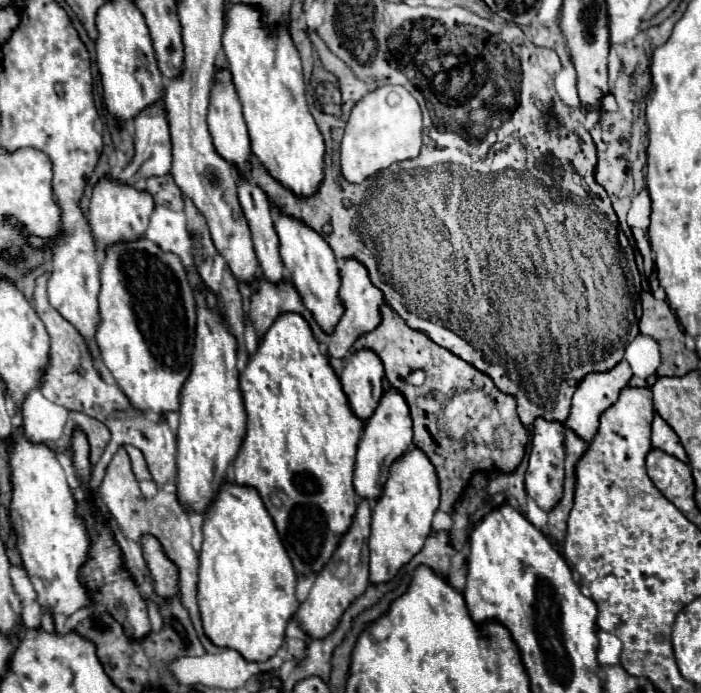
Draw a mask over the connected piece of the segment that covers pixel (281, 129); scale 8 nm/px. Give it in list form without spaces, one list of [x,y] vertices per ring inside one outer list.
[[[230,4],[226,10],[222,48],[240,96],[254,156],[294,194],[314,194],[324,178],[324,142],[312,114],[308,112],[300,56],[292,44],[290,30],[270,30],[264,20],[264,10],[258,6]]]

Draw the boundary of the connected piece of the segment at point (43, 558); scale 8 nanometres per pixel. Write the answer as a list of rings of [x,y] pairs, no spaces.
[[[22,426],[4,440],[4,446],[12,480],[10,520],[18,536],[22,564],[28,570],[28,576],[38,592],[42,610],[48,610],[50,614],[62,612],[64,616],[70,616],[78,608],[90,606],[90,598],[78,582],[78,570],[86,562],[90,538],[74,514],[76,502],[66,482],[64,470],[58,464],[54,450],[50,450],[46,444],[30,442]]]

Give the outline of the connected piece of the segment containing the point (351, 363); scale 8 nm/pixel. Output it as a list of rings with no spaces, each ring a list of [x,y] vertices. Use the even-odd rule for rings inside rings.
[[[352,350],[342,368],[340,382],[356,416],[366,420],[374,412],[374,406],[378,406],[384,390],[382,360],[372,350]]]

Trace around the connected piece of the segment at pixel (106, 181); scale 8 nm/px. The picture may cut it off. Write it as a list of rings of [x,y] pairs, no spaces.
[[[104,176],[94,184],[88,206],[88,222],[92,226],[92,234],[98,246],[102,248],[106,246],[106,242],[118,242],[118,238],[126,238],[126,242],[130,242],[130,238],[142,238],[146,234],[146,226],[152,210],[154,210],[154,200],[148,192],[136,190],[130,184]]]

